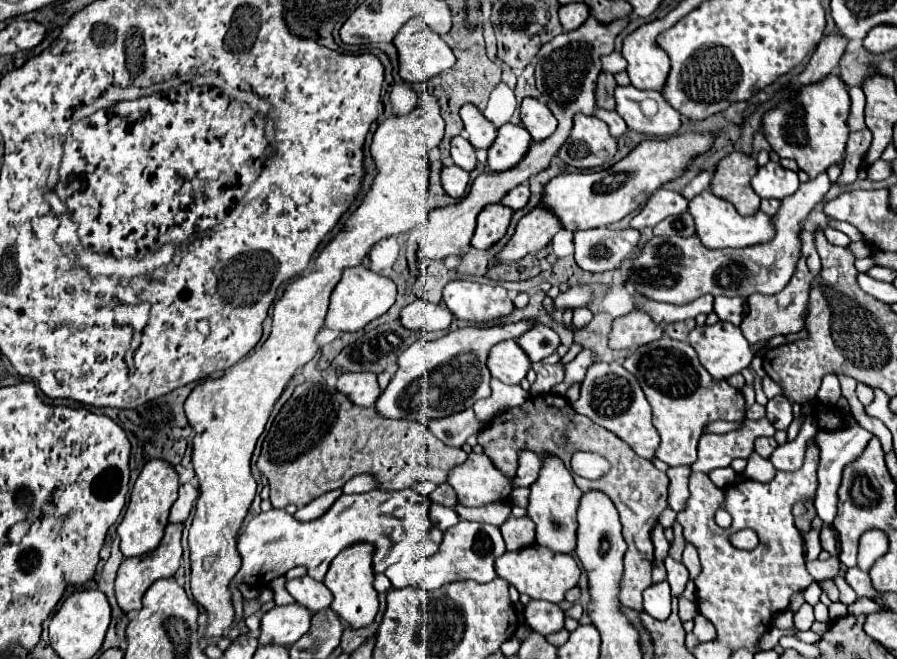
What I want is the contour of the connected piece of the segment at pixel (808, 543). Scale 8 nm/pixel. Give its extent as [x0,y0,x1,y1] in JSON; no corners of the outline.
[803,516,822,561]

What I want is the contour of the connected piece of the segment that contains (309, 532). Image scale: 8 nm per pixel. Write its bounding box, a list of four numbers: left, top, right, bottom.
[233,488,431,588]

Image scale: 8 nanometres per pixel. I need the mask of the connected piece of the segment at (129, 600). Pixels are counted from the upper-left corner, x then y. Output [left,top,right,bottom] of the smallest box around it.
[115,524,181,612]

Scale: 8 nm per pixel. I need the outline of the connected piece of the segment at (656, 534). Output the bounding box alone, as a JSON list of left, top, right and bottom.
[651,524,669,562]

